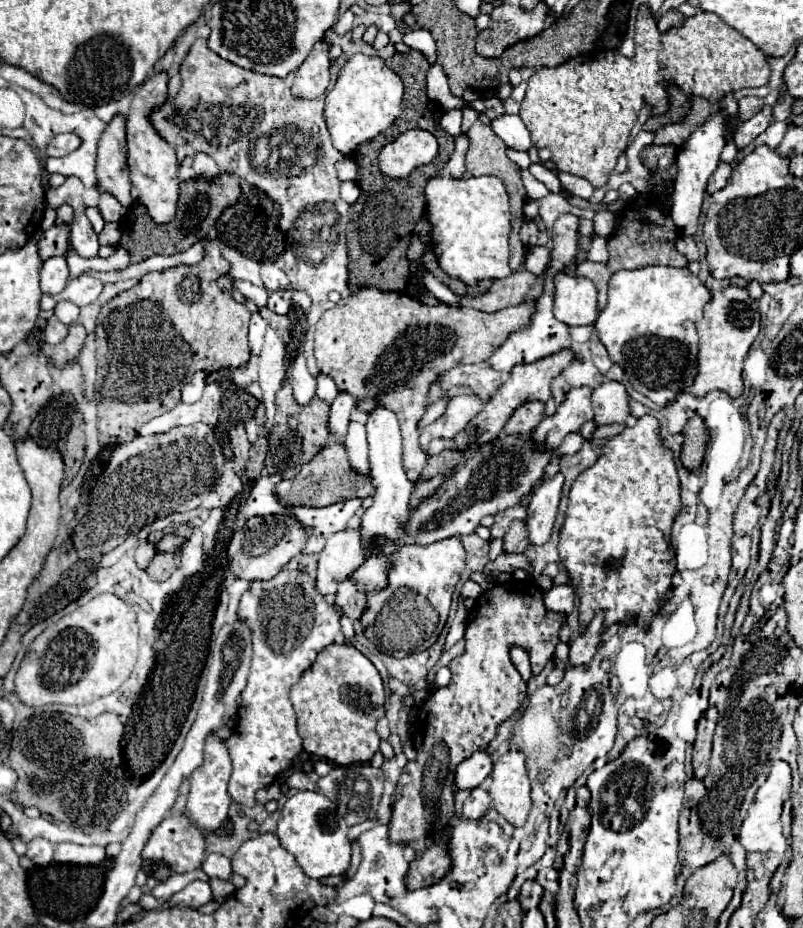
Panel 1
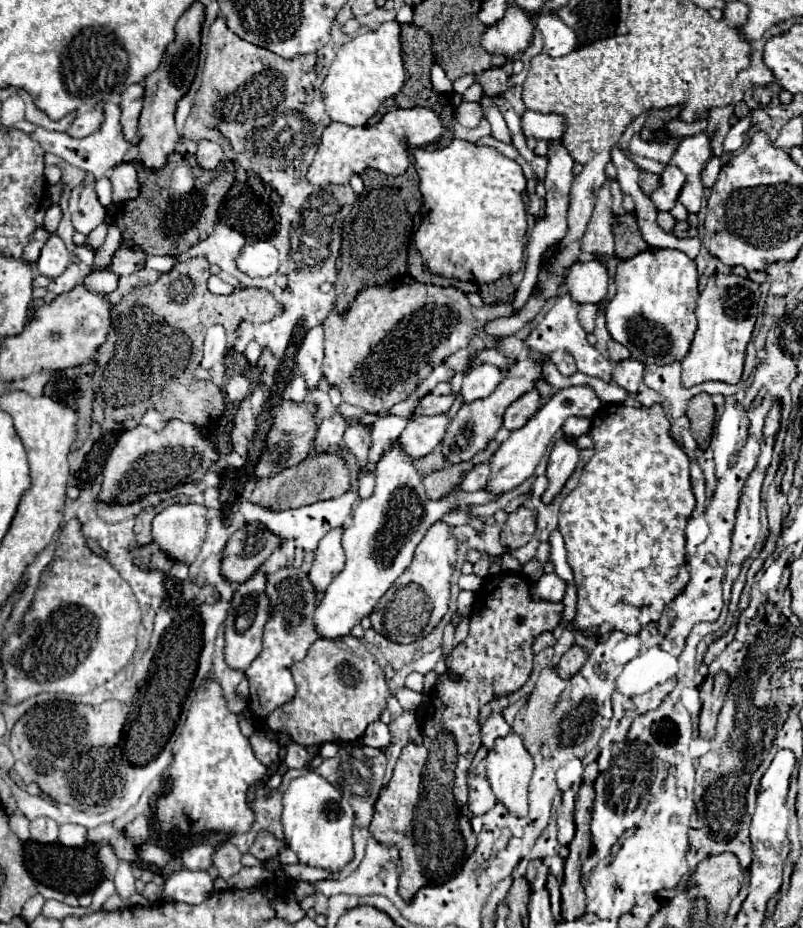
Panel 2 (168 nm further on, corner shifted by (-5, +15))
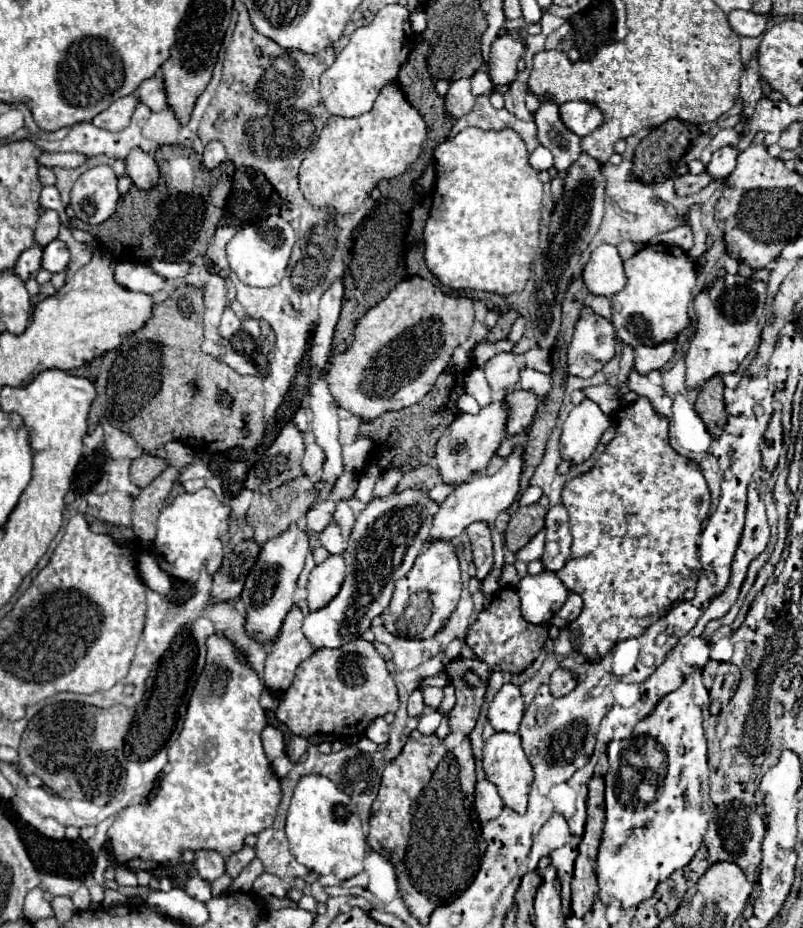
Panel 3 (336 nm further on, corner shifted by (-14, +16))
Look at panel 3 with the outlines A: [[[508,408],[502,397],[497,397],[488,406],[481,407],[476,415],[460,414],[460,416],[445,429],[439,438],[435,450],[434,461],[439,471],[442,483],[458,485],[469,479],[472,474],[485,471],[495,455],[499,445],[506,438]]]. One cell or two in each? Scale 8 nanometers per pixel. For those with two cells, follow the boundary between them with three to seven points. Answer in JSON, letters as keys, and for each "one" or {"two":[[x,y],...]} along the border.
{"A":"one"}

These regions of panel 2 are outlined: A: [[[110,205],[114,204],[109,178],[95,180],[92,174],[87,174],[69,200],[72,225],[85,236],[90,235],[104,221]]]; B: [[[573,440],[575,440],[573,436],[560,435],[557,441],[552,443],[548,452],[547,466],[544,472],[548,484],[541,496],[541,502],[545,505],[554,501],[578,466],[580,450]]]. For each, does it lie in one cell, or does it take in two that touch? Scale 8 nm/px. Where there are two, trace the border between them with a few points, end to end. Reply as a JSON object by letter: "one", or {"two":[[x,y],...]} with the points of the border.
{"A":{"two":[[95,180],[93,191],[97,201],[106,210]]},"B":"one"}

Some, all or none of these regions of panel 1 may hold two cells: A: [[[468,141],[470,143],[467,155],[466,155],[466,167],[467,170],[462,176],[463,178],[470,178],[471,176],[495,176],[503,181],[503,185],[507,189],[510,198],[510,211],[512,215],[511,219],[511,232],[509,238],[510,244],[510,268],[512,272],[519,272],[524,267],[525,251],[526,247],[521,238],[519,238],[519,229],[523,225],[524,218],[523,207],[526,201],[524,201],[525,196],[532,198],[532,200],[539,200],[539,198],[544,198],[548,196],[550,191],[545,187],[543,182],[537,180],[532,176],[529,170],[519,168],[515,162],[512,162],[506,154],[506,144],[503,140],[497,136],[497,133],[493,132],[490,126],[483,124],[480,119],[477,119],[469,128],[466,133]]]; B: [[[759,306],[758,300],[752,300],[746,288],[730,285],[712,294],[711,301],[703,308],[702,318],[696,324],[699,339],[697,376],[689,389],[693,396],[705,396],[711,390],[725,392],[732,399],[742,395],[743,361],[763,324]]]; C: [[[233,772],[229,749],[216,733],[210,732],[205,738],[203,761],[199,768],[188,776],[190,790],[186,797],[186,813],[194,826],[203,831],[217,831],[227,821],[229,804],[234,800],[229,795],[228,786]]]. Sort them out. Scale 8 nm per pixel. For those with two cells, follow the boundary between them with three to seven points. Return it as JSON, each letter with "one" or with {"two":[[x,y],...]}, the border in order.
{"A":{"two":[[520,168],[517,173],[526,194]]},"B":"one","C":"one"}

